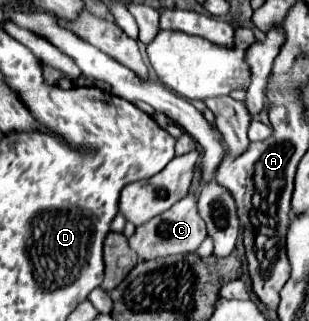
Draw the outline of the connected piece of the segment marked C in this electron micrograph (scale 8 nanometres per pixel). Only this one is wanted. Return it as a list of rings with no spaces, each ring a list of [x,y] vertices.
[[[187,195],[181,201],[177,201],[169,211],[139,225],[135,233],[129,237],[129,247],[137,253],[141,261],[149,261],[177,253],[191,253],[201,245],[205,237],[207,237],[207,229],[205,229],[205,221],[197,213],[197,201],[193,195]]]

